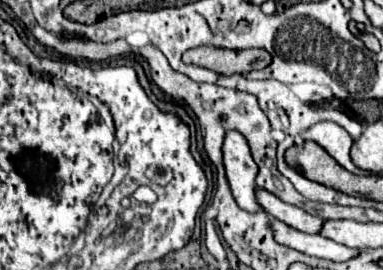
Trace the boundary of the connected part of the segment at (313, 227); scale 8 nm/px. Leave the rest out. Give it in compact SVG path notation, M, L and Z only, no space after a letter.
M257 188L255 190L255 198L257 198L257 204L273 218L285 222L287 226L299 230L299 232L307 232L307 234L317 234L321 230L321 218L315 216L315 214L309 214L305 212L303 208L299 206L291 206L283 200L279 200L275 194L267 192L265 188Z

